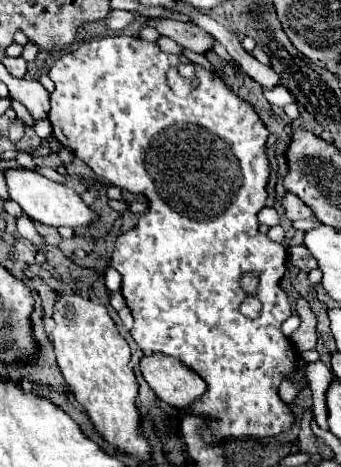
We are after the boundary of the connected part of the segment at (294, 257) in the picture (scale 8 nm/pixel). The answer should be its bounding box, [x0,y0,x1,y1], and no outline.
[289,246,317,272]

